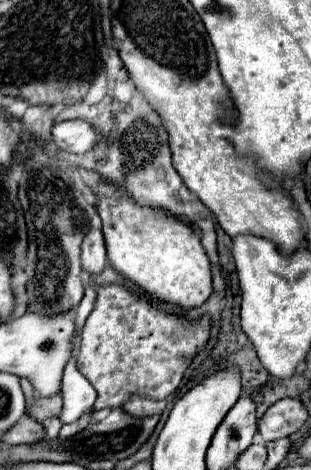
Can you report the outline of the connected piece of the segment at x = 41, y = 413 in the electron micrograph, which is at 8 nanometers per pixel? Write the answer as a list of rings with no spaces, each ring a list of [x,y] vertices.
[[[56,394],[52,398],[36,398],[30,416],[42,424],[46,418],[60,416],[60,412],[62,412],[62,396]]]

